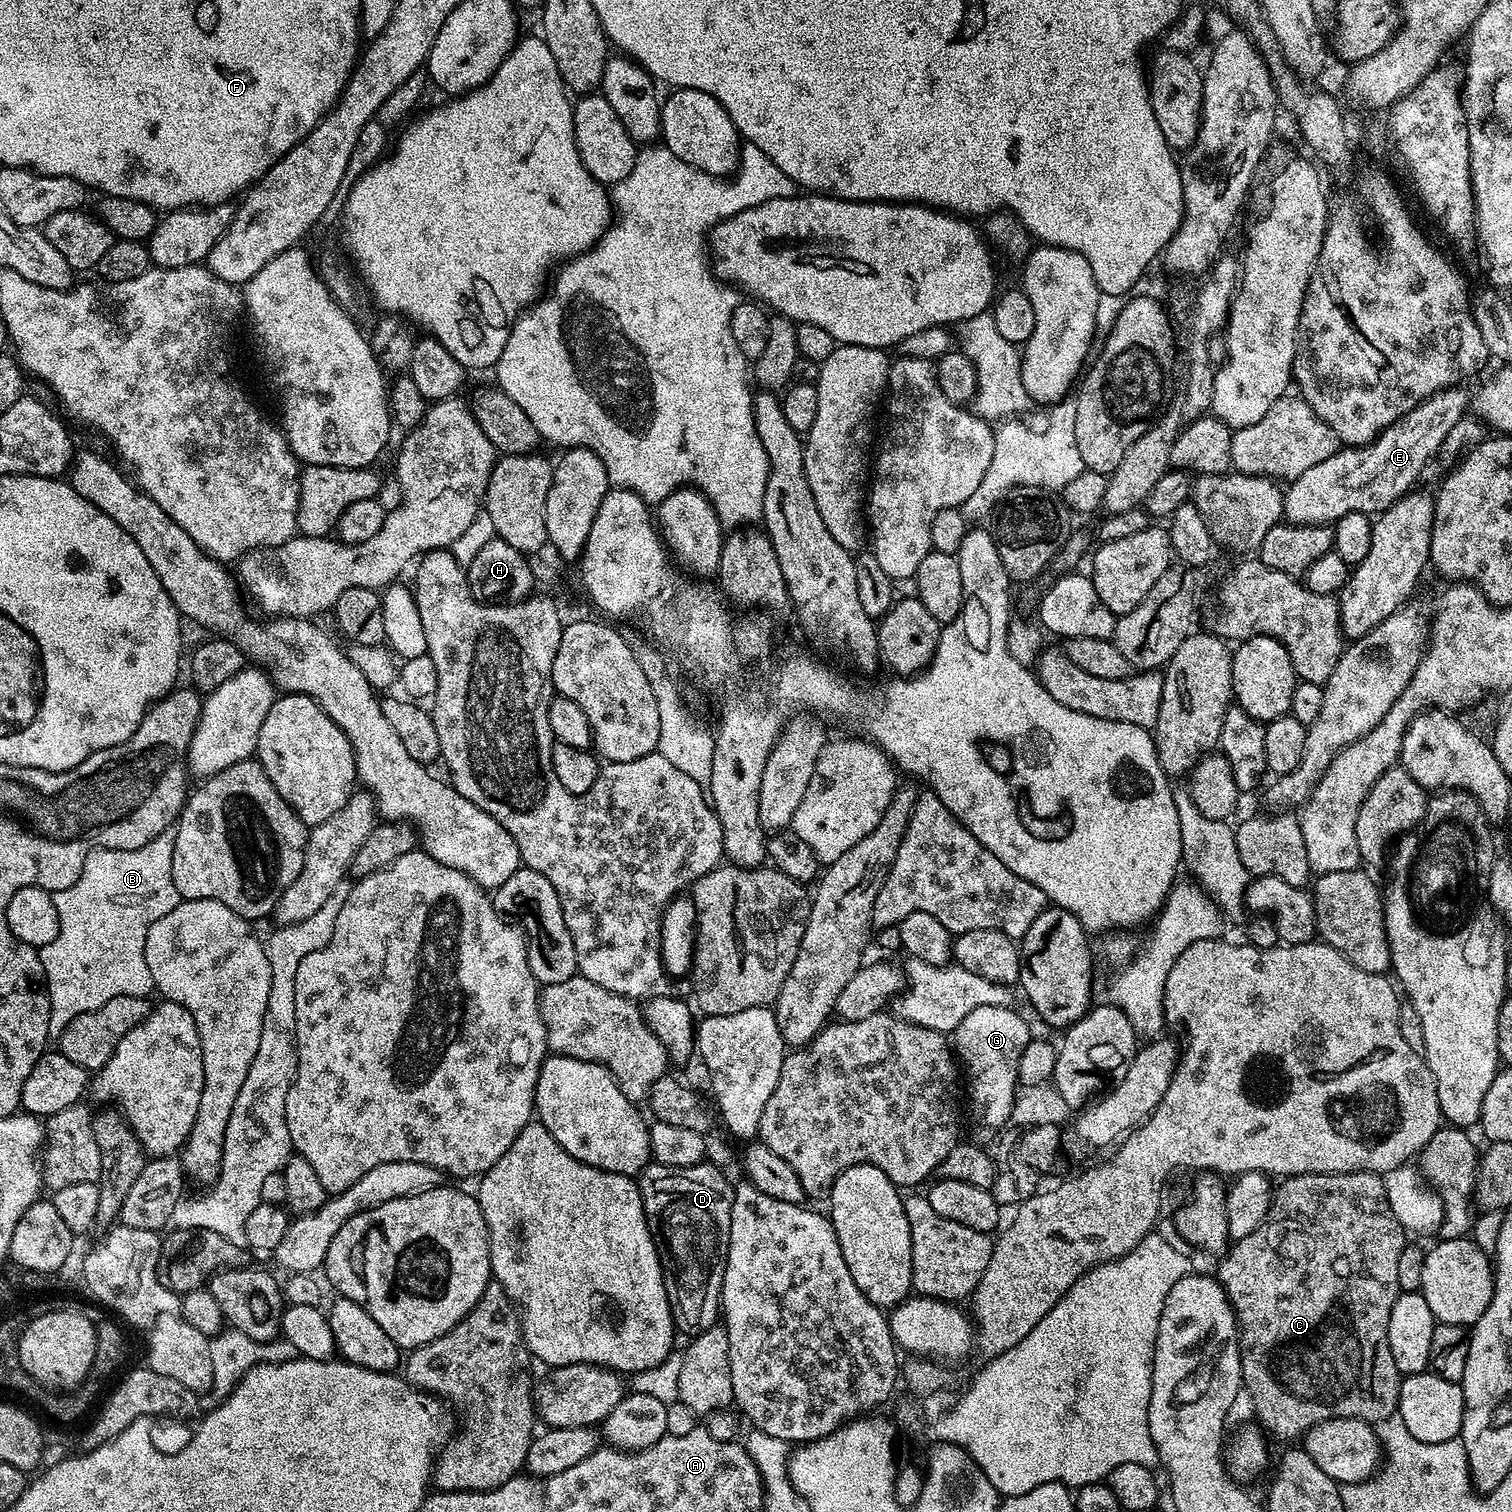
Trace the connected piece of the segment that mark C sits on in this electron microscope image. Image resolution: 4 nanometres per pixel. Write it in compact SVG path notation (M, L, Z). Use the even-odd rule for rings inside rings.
M1310 1172L1306 1176L1289 1176L1275 1185L1268 1219L1258 1225L1246 1238L1235 1241L1219 1261L1218 1279L1228 1300L1236 1311L1236 1323L1240 1337L1240 1365L1242 1384L1246 1396L1252 1399L1252 1408L1260 1419L1261 1429L1273 1432L1280 1440L1296 1442L1321 1420L1354 1418L1373 1426L1397 1415L1400 1407L1400 1381L1398 1366L1394 1366L1394 1354L1390 1354L1390 1310L1400 1297L1398 1286L1398 1257L1406 1243L1406 1231L1391 1210L1387 1200L1384 1176L1375 1172Z

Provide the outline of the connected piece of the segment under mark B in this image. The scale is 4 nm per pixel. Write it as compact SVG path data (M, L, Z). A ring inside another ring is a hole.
M169 830L146 842L146 846L138 846L138 850L95 848L86 854L86 862L81 864L74 886L52 892L60 923L58 938L39 949L50 998L50 1033L58 1034L71 1020L78 1018L78 1014L106 1006L110 998L153 995L150 966L146 966L146 938L150 926L154 926L158 918L166 918L181 902L172 873L175 841L175 831Z

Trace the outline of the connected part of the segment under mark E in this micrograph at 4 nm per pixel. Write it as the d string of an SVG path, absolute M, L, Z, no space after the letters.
M1457 386L1444 388L1435 392L1429 400L1423 400L1414 410L1410 410L1398 422L1394 422L1386 430L1376 435L1376 439L1363 446L1344 446L1326 458L1326 462L1318 462L1318 466L1310 466L1306 474L1287 485L1284 495L1283 519L1290 524L1327 524L1342 519L1351 512L1379 514L1384 512L1396 500L1417 487L1416 479L1424 472L1424 467L1433 459L1437 459L1442 442L1446 442L1446 434L1454 430L1459 420L1464 419L1470 408L1470 392L1467 387Z

